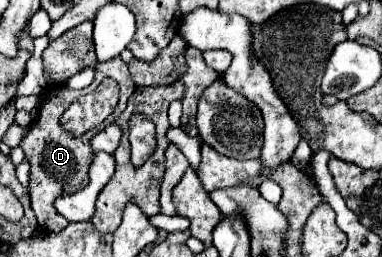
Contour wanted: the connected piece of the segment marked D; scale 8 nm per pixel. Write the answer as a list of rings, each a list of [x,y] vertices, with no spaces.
[[[115,57],[111,61],[98,63],[96,65],[96,74],[93,83],[84,89],[61,89],[57,97],[49,99],[41,111],[39,111],[39,117],[31,123],[29,127],[29,133],[23,137],[21,141],[21,149],[25,151],[25,159],[29,159],[31,163],[31,179],[29,179],[29,197],[31,197],[31,207],[37,215],[37,221],[39,221],[39,227],[41,229],[47,229],[51,233],[59,233],[61,229],[65,229],[65,225],[69,223],[63,215],[59,215],[53,207],[53,201],[61,195],[69,195],[69,193],[75,193],[79,189],[83,189],[87,183],[89,183],[89,177],[87,177],[87,169],[93,161],[93,149],[89,145],[89,139],[99,133],[101,129],[91,129],[87,131],[83,137],[71,137],[67,131],[61,129],[59,125],[59,117],[63,115],[63,111],[79,97],[93,92],[100,84],[100,82],[106,78],[111,77],[119,83],[120,95],[119,101],[115,108],[115,111],[109,115],[103,122],[102,128],[107,127],[117,119],[117,115],[125,109],[125,103],[129,99],[129,95],[135,91],[135,83],[127,71],[127,63],[121,59],[121,57]]]

